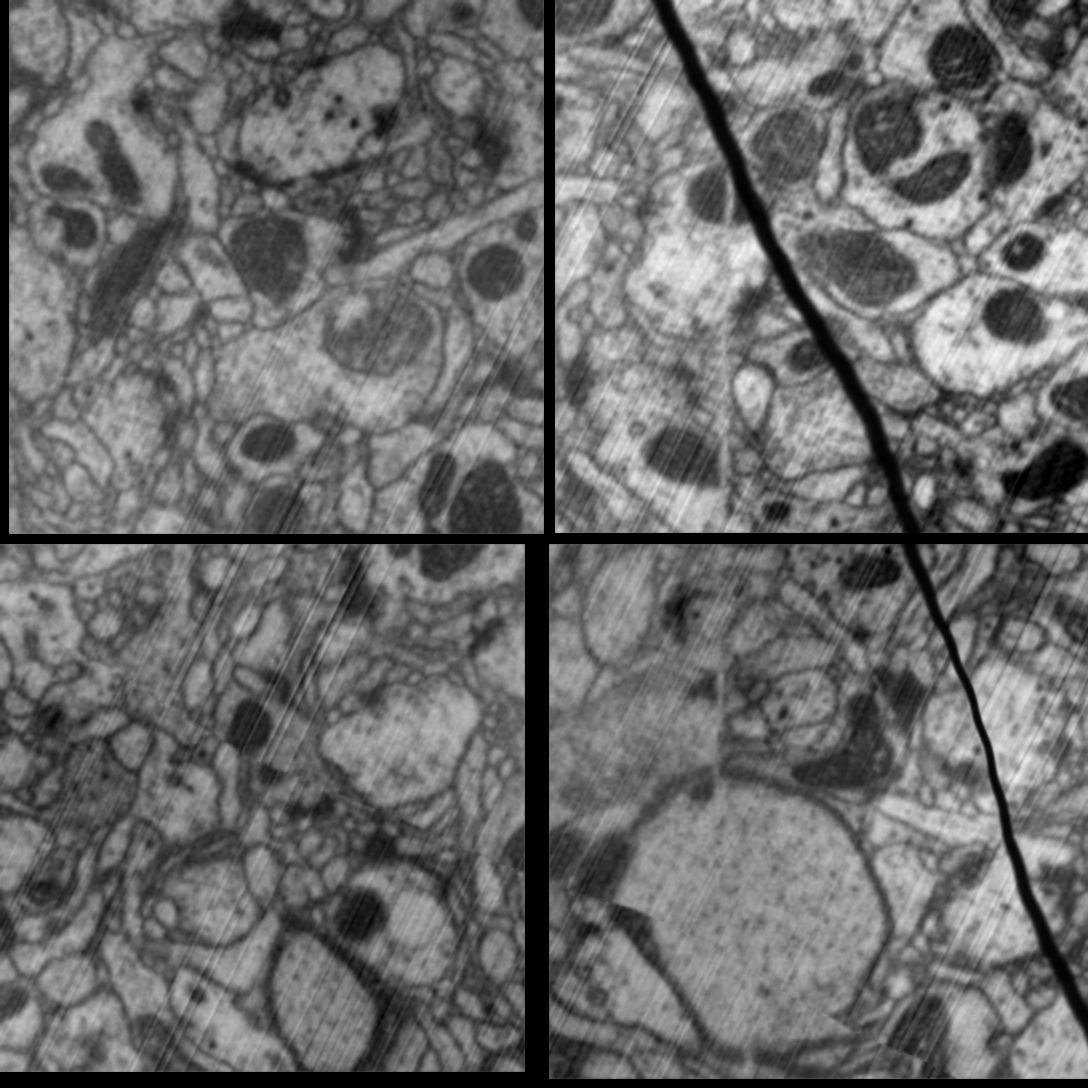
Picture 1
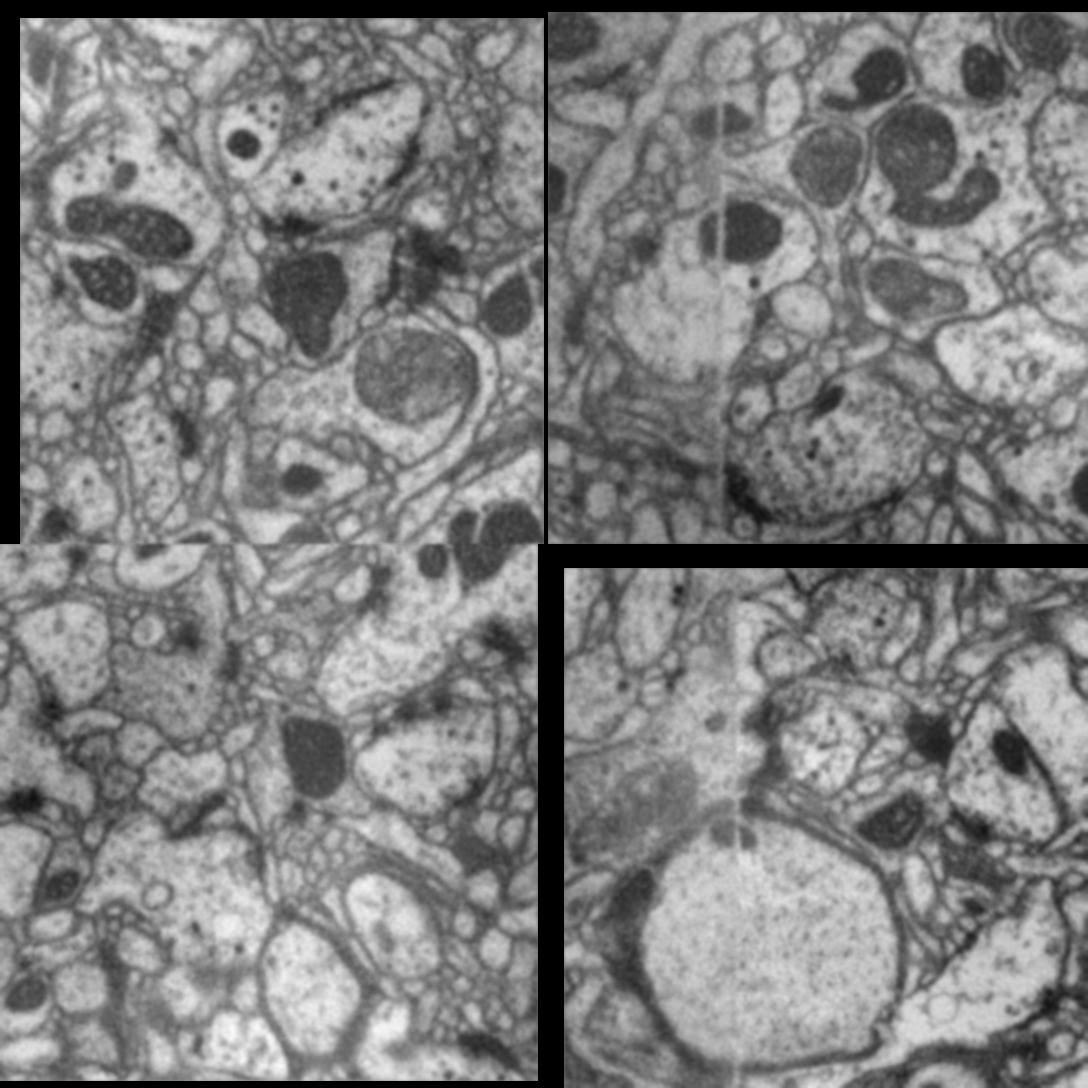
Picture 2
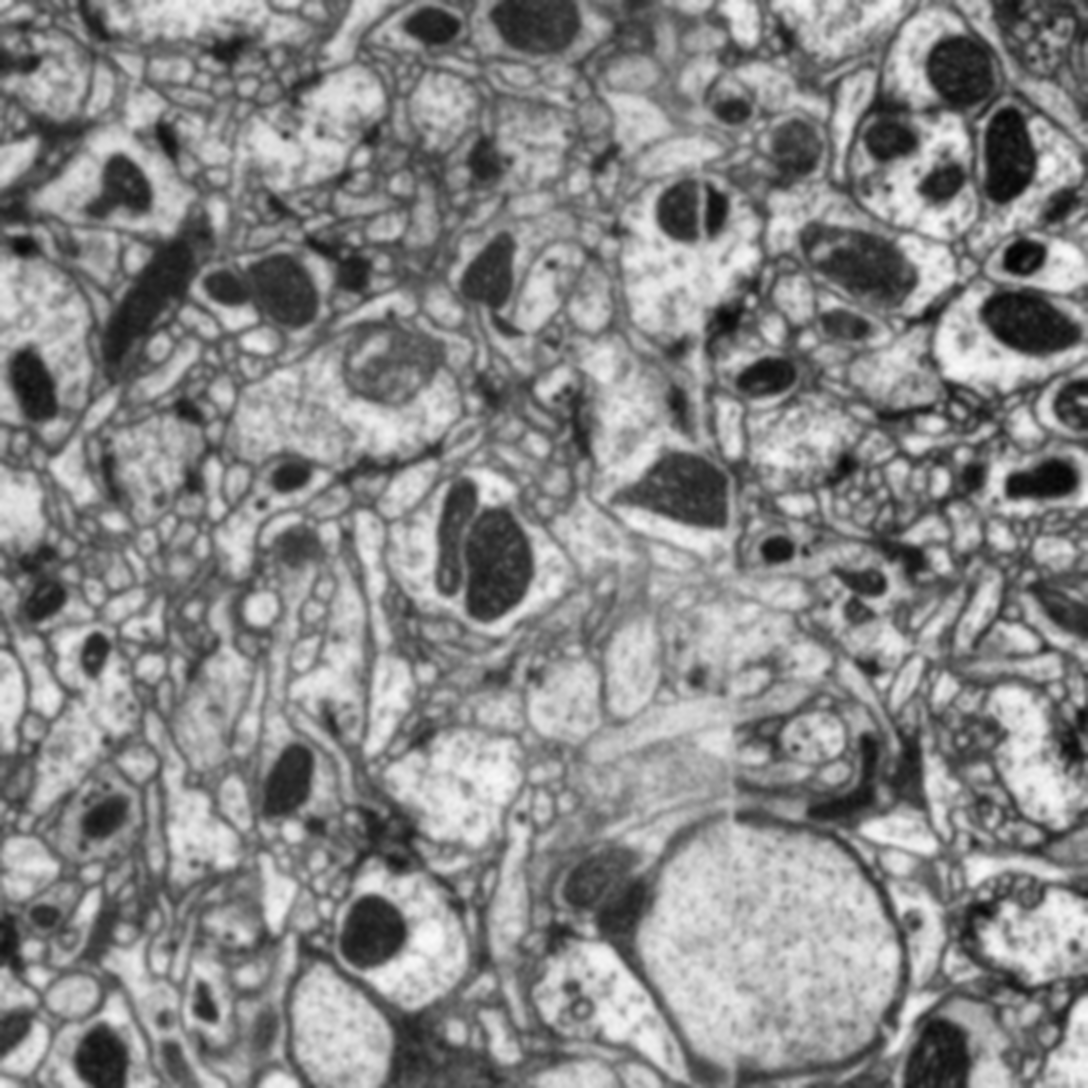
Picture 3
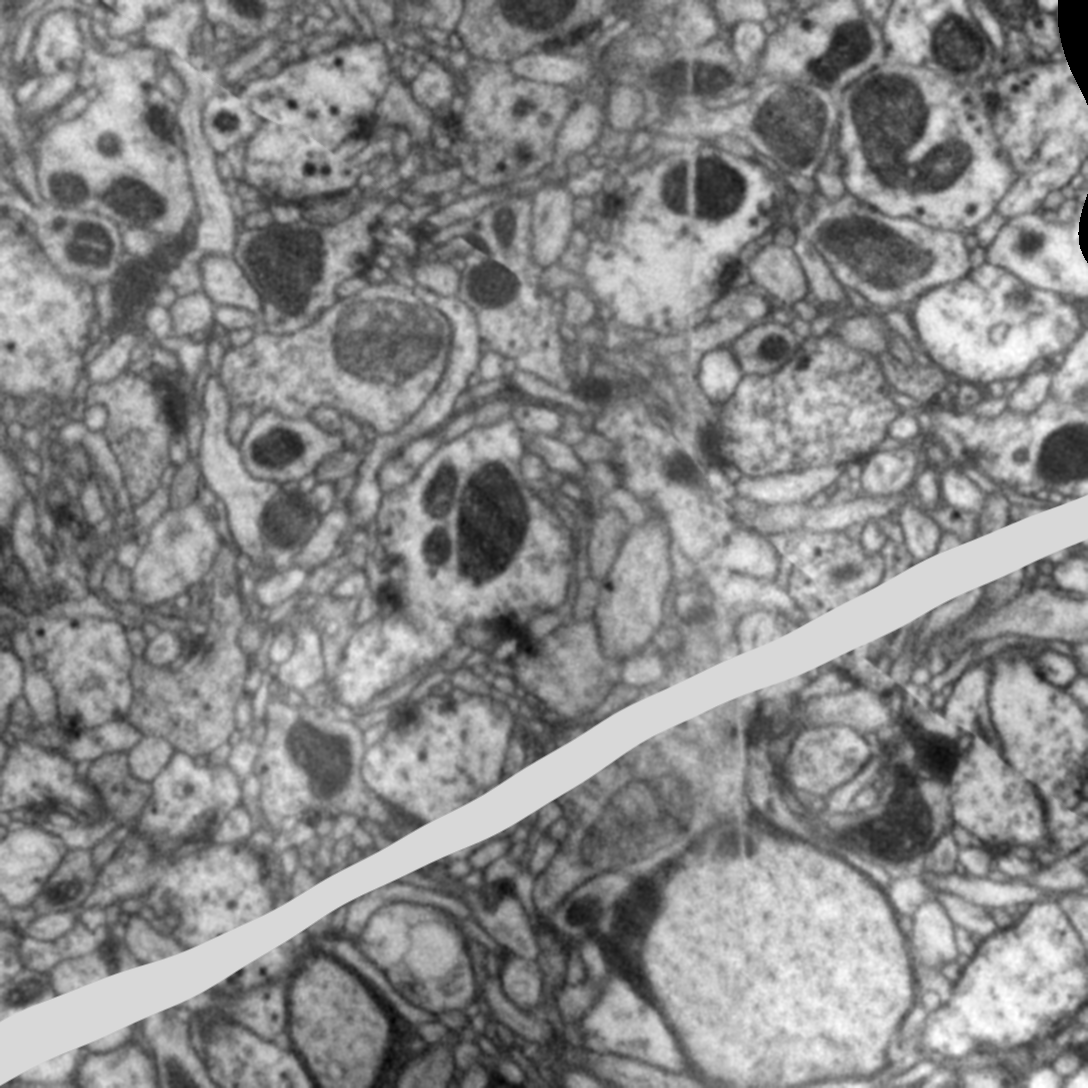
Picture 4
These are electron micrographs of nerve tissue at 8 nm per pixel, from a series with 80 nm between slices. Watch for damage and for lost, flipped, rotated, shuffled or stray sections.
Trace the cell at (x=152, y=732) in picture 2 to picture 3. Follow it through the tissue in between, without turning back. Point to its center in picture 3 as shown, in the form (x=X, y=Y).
(x=138, y=763)

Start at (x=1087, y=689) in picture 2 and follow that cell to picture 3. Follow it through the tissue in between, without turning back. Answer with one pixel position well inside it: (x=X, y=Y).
(x=1009, y=638)

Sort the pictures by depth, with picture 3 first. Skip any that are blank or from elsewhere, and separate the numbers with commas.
3, 1, 4, 2

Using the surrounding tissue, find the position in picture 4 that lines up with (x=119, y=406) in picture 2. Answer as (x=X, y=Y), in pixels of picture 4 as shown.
(x=102, y=375)

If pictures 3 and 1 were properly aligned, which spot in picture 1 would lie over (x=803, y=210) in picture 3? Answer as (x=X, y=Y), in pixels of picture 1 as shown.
(x=790, y=209)

